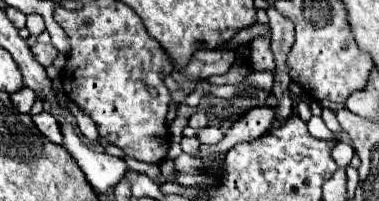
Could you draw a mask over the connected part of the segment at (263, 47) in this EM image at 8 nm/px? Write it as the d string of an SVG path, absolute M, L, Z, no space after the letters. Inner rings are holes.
M271 33L255 37L251 43L251 61L255 61L255 71L275 71L275 57L271 51Z

